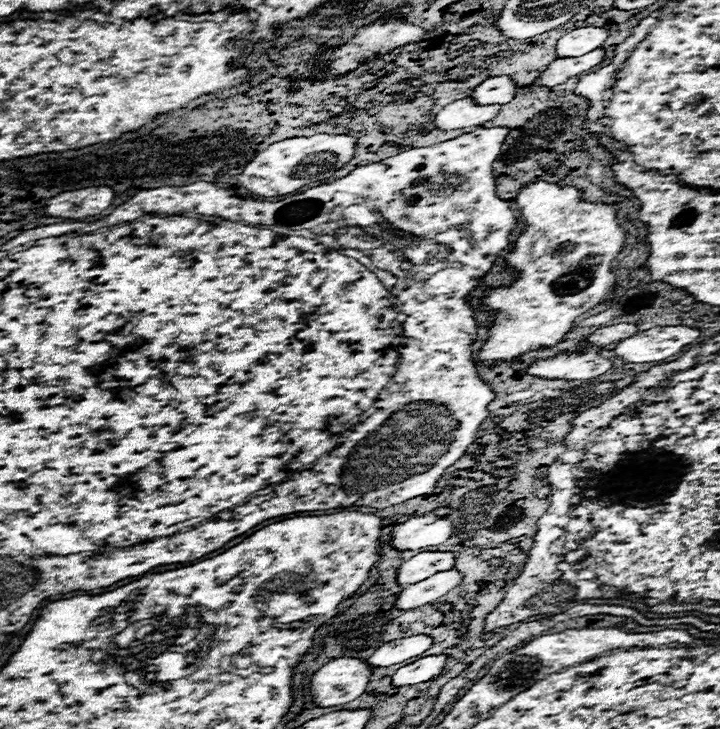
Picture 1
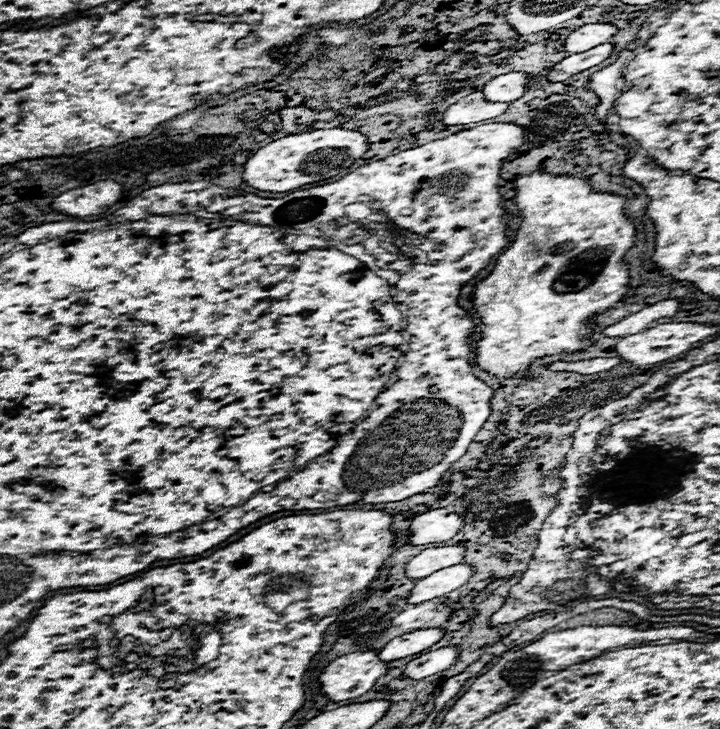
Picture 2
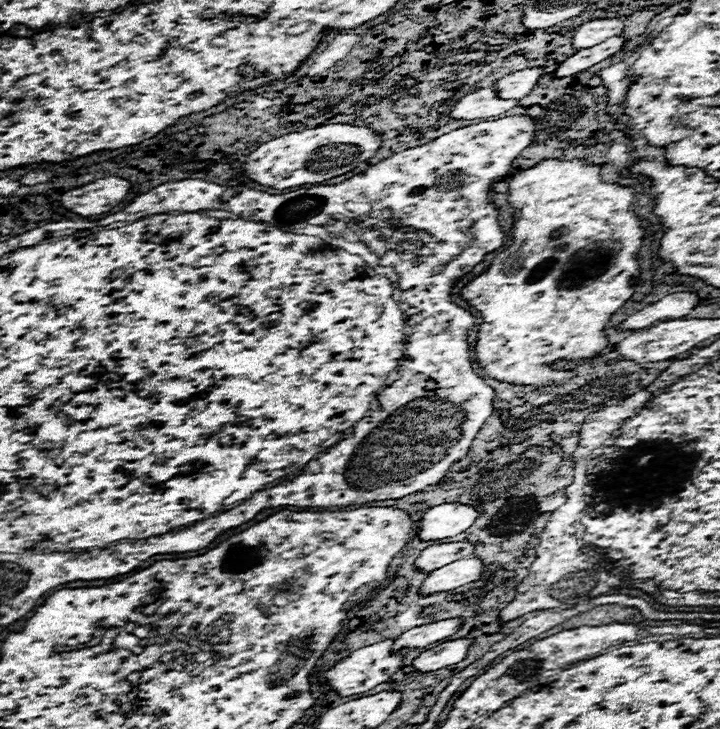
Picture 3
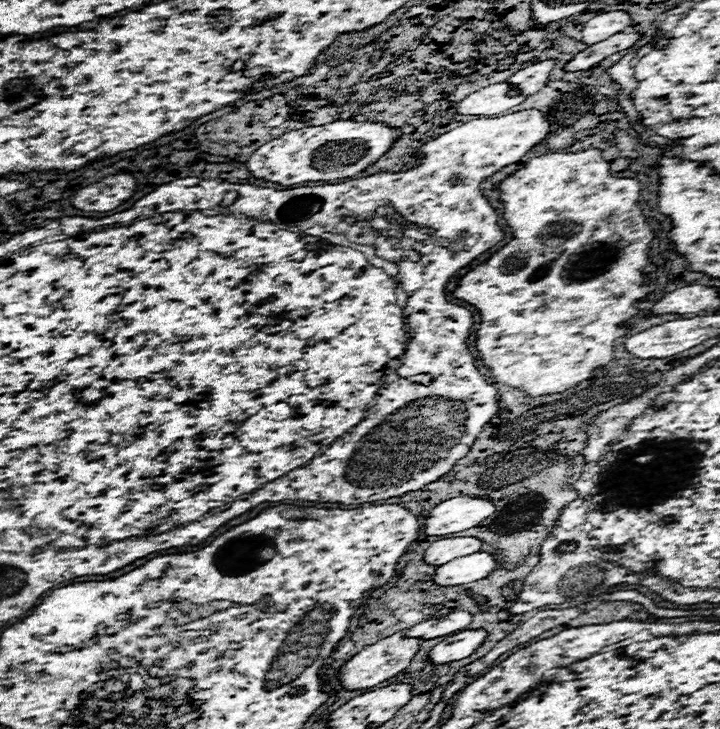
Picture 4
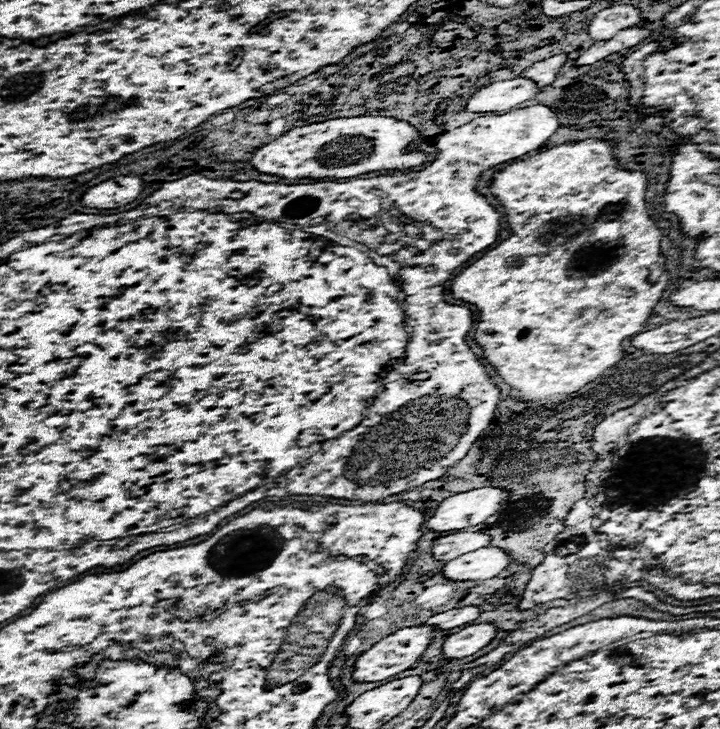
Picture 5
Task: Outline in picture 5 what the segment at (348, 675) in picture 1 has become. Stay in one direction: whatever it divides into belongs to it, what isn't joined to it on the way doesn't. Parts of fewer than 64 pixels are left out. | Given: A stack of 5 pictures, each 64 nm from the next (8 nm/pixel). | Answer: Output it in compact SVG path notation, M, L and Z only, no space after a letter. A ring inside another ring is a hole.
M430 626L402 628L402 630L398 630L398 632L382 638L370 650L362 652L356 658L354 672L352 672L352 680L354 682L380 682L380 680L386 680L386 678L396 676L398 672L410 668L422 656L422 652L428 648L430 640L432 640L432 628Z

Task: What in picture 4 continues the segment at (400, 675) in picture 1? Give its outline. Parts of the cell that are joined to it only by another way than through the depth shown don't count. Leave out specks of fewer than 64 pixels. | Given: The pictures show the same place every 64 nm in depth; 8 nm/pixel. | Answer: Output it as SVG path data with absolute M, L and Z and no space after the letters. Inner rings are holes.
M462 630L458 634L446 636L438 646L428 652L428 662L434 666L456 662L468 658L486 638L484 630Z

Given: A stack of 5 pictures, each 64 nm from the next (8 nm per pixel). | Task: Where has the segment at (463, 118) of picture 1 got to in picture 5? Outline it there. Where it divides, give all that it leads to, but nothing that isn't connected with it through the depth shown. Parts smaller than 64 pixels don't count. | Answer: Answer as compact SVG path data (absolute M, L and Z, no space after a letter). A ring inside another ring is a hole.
M512 78L512 80L502 80L494 82L490 86L480 88L474 92L468 102L466 110L468 112L478 112L478 114L488 114L488 112L508 112L520 102L530 100L536 96L540 90L532 80L526 78Z

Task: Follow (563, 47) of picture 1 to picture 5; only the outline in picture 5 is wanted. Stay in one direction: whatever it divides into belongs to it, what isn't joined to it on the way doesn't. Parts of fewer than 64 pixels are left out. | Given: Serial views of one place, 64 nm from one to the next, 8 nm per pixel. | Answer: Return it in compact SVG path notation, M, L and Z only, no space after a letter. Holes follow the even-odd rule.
M610 6L606 10L600 10L592 18L592 22L588 26L588 36L594 42L608 40L616 32L636 26L638 20L640 20L640 14L636 8L632 8L632 6Z

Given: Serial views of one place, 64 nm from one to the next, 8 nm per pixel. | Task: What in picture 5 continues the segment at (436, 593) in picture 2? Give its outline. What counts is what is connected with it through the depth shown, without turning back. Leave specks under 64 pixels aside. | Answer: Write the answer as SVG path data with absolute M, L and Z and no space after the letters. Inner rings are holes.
M480 548L468 554L462 554L444 564L442 574L446 580L464 582L464 580L488 580L500 574L510 564L510 558L500 548Z

